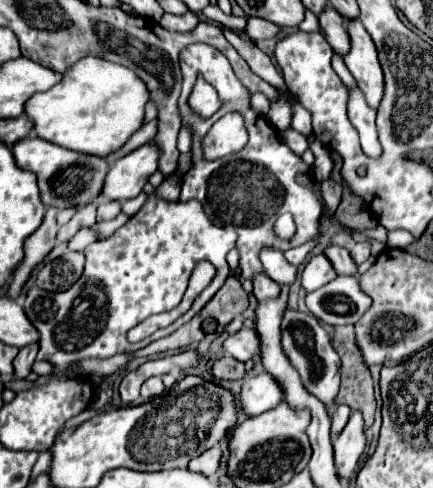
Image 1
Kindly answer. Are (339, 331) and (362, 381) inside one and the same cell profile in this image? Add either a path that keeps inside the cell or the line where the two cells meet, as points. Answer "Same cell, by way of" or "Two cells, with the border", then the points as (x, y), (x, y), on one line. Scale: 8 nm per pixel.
Same cell, by way of (350, 356)

